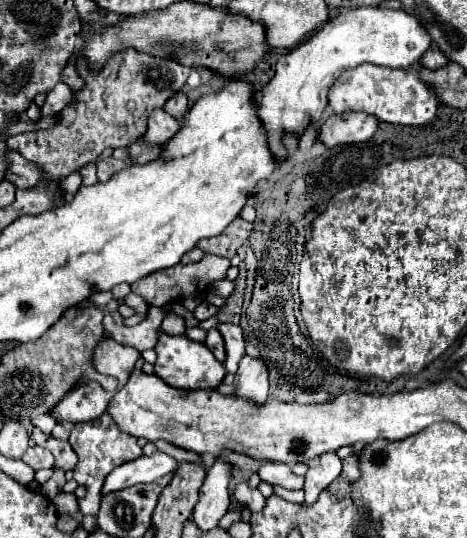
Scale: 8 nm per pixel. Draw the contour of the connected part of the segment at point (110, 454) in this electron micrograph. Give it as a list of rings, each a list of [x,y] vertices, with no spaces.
[[[107,412],[99,418],[95,418],[93,422],[77,424],[75,430],[69,436],[69,442],[71,442],[73,450],[79,456],[79,462],[73,470],[73,480],[87,488],[87,496],[85,496],[85,500],[81,500],[81,512],[85,516],[87,514],[97,514],[97,510],[99,510],[99,492],[101,492],[101,486],[103,486],[107,474],[111,474],[111,470],[115,470],[117,466],[143,456],[141,446],[137,444],[135,436],[119,430],[117,424],[111,420],[111,416]]]

